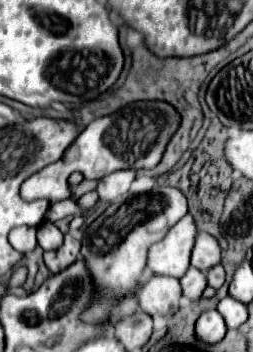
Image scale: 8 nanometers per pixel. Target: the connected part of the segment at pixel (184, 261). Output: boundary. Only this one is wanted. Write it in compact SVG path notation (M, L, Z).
M187 214L167 232L167 236L161 242L151 246L147 268L155 274L181 278L189 268L195 236L197 236L195 222L191 220L191 214Z

